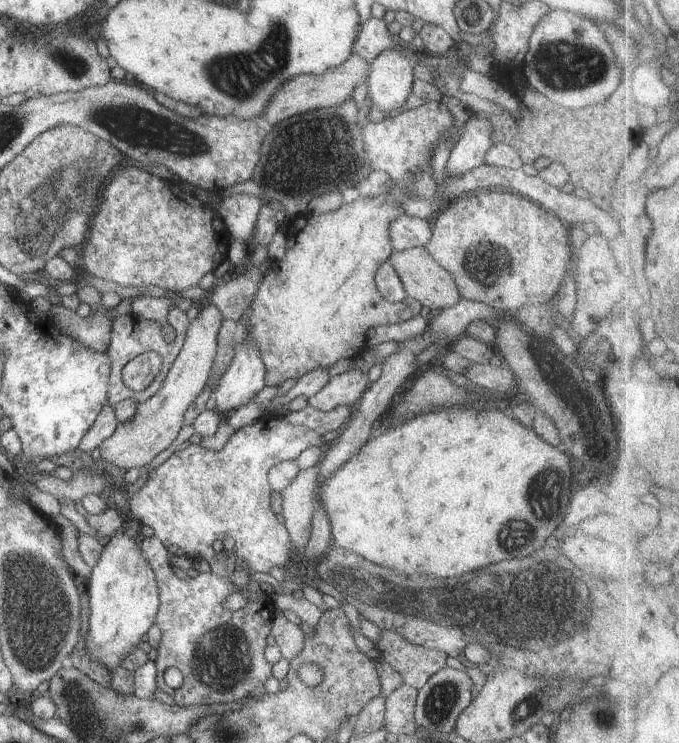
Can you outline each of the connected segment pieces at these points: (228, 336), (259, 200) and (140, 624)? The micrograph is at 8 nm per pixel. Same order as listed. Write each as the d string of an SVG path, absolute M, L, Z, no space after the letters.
M225 319L220 326L218 332L218 352L216 352L216 356L214 356L213 372L207 384L207 388L212 388L212 391L218 386L220 378L226 374L226 370L228 370L234 354L236 354L234 348L239 338L239 329L238 324L229 319Z
M248 194L222 195L222 202L216 213L224 222L230 237L247 244L252 239L260 208L265 201L262 197Z
M122 529L110 538L103 547L99 564L91 568L87 596L90 610L86 636L88 654L94 662L114 670L122 665L124 656L130 650L145 640L160 608L160 590L154 570L136 540L126 536Z

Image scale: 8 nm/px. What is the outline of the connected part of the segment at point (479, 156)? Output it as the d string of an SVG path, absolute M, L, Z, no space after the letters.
M485 114L484 118L482 118L482 116L480 116L480 118L478 118L478 116L474 116L474 118L470 117L466 125L463 127L461 137L456 141L456 145L452 148L452 152L450 152L450 157L447 161L447 175L450 176L450 178L464 176L466 172L472 172L474 168L484 165L486 152L488 152L490 146L494 145L494 142L492 142L492 124L490 124L490 120L486 118L486 115L488 114Z

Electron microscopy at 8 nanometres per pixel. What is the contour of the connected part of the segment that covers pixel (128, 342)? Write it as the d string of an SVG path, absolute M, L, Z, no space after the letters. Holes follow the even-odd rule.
M173 306L167 315L168 325L172 326L174 332L176 332L176 338L174 338L173 342L166 342L164 340L164 334L162 334L162 326L159 322L153 320L144 320L137 316L129 316L123 318L117 318L112 320L112 330L110 330L110 345L108 346L108 350L106 350L106 354L108 354L108 358L110 358L110 376L108 376L108 403L112 406L118 404L125 399L134 400L137 404L140 402L144 402L144 400L148 400L150 396L154 396L156 392L162 386L162 382L164 378L166 378L166 374L168 370L172 367L174 360L178 357L178 354L181 352L181 349L184 346L184 342L186 339L186 330L190 325L190 320L188 320L188 316L186 316L186 312L184 310L180 310L180 308ZM154 351L162 358L162 368L160 368L160 373L156 378L154 378L153 383L150 386L146 386L144 390L134 391L130 390L126 384L123 382L122 378L122 368L133 360L136 356L140 354Z

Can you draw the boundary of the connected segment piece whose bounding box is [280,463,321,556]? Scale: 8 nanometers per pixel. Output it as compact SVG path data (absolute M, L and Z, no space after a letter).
M316 464L308 470L300 470L298 476L284 488L280 518L290 536L294 551L302 555L310 541L314 513L314 490L318 468Z

